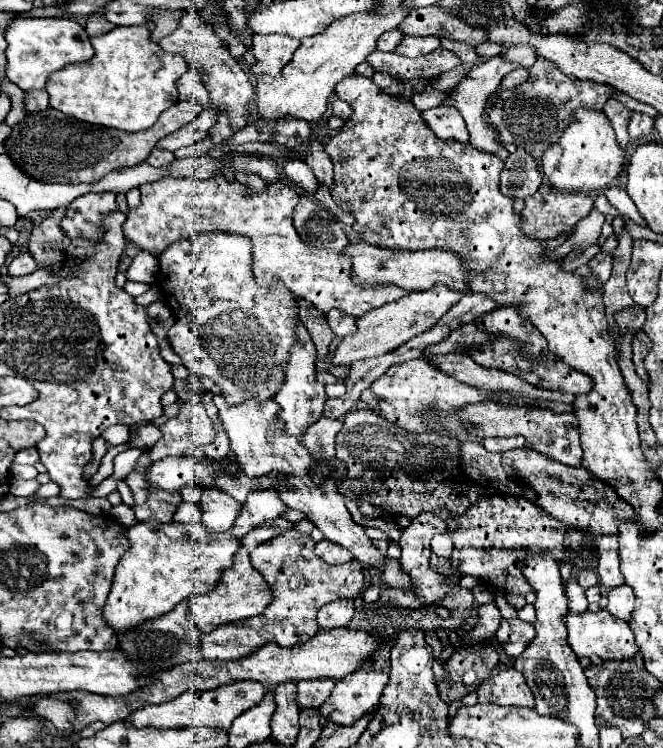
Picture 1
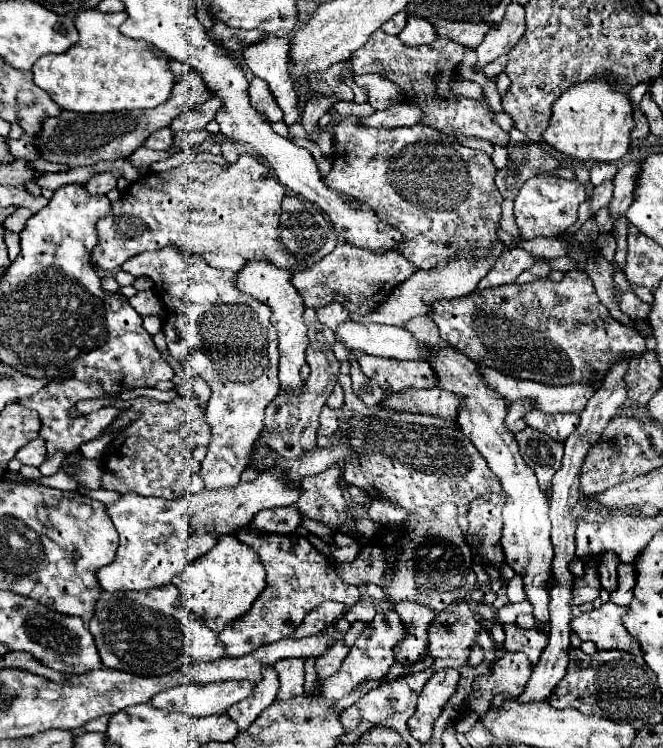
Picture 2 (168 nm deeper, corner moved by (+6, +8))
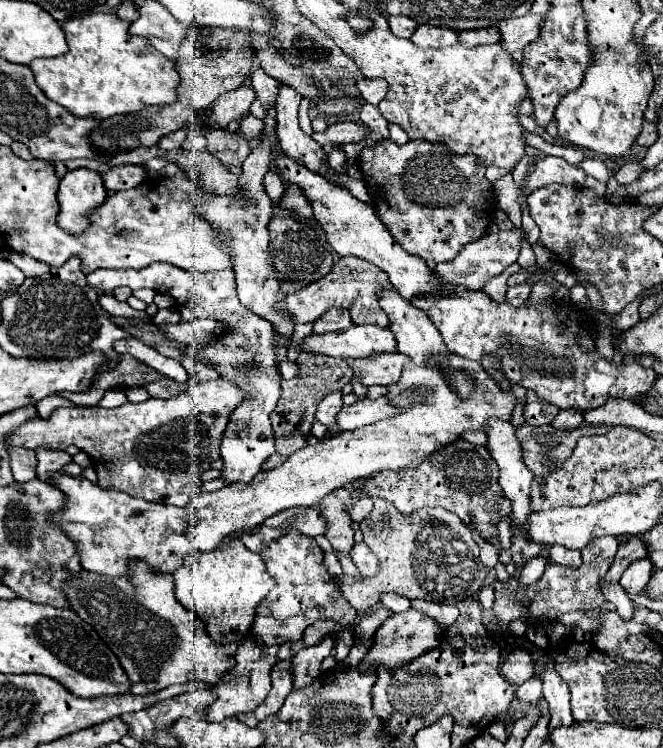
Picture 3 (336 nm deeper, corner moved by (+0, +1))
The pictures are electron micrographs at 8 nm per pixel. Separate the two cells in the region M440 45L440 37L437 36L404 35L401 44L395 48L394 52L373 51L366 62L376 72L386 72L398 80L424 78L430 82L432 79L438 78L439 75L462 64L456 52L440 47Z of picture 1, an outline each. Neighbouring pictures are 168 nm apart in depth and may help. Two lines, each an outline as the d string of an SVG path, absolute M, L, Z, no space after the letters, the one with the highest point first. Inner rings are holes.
M404 35L394 53L406 58L418 58L434 52L436 48L440 48L440 45L440 37L437 36Z
M445 47L436 48L434 52L418 58L406 58L394 52L373 51L366 62L376 72L386 72L398 80L424 78L429 82L462 64L456 52Z

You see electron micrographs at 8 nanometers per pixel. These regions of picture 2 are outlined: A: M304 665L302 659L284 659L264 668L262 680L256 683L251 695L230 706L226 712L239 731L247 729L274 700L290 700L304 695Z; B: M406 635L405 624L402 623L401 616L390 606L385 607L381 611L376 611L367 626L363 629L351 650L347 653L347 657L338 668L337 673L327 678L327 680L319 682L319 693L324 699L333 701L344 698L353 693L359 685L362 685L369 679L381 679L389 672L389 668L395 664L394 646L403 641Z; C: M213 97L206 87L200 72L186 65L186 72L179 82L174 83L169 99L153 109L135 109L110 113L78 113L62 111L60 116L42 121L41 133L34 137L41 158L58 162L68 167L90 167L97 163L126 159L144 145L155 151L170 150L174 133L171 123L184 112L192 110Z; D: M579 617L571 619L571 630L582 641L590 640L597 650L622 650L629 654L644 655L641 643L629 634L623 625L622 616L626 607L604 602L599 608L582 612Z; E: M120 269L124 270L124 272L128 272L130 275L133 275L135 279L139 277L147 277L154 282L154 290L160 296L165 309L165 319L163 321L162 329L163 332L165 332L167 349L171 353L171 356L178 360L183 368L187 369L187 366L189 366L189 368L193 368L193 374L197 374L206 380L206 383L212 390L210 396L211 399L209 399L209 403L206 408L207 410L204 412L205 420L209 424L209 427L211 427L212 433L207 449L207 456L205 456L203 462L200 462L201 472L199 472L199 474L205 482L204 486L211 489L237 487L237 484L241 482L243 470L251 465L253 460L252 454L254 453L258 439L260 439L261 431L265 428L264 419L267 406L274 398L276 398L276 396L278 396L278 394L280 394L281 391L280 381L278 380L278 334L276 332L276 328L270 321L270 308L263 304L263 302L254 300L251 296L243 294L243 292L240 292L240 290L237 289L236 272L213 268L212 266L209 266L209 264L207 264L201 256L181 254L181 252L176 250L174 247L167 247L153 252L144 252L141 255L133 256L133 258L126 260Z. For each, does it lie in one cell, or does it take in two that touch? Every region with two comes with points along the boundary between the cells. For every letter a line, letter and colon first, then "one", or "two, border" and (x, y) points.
A: two, border (272, 666), (277, 674), (279, 683), (276, 698)
B: one
C: two, border (169, 126), (166, 125), (153, 131), (143, 142), (144, 144)
D: one
E: one

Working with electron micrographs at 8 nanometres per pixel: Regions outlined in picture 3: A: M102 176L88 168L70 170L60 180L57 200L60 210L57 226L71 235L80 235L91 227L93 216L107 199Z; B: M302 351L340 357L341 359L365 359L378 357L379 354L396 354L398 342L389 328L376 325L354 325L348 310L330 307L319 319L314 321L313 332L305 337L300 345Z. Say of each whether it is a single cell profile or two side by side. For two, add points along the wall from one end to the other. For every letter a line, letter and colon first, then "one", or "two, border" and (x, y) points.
A: one
B: two, border (353, 325), (329, 333), (312, 333)

